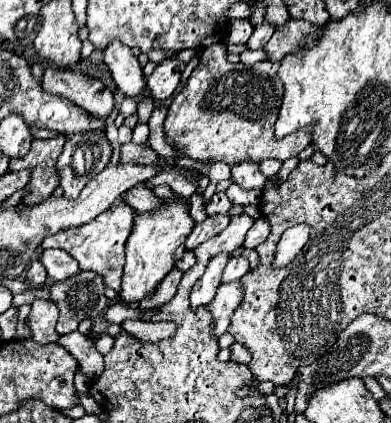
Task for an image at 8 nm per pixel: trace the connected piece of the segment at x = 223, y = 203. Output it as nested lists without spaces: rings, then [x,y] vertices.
[[[217,192],[217,194],[211,198],[211,202],[205,206],[205,212],[207,212],[207,216],[217,216],[217,214],[229,216],[231,206],[233,206],[233,204],[231,204],[229,198],[225,196],[225,192]]]

